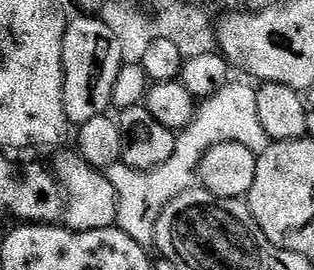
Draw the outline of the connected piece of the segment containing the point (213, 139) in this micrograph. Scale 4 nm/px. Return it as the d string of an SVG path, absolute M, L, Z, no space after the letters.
M229 81L225 87L218 89L218 93L214 93L214 97L203 100L195 108L195 115L189 126L177 134L174 153L170 153L170 161L166 161L166 165L158 165L158 169L153 171L139 171L138 169L130 169L130 165L126 165L121 161L115 163L113 167L107 168L108 180L110 185L114 187L114 193L118 197L116 226L119 227L122 233L126 233L126 237L138 241L138 245L142 245L145 249L155 248L156 226L166 209L166 205L170 205L170 201L174 201L174 197L193 190L198 179L200 162L207 151L214 149L214 145L222 145L223 143L246 145L246 149L250 149L258 157L265 151L270 140L266 129L262 129L262 117L258 117L256 87L251 82L248 83Z

